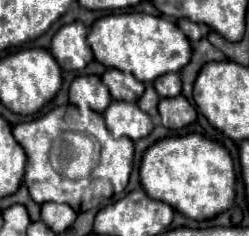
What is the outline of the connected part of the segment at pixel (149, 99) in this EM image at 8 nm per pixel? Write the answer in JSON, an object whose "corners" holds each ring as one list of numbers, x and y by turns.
{"corners":[[147,86,145,94,141,96,141,100,139,100,137,104,139,104,139,108,141,108,143,112,147,112,149,116,157,116,157,104,159,104,159,96,157,96,155,88,153,88,153,86]]}

